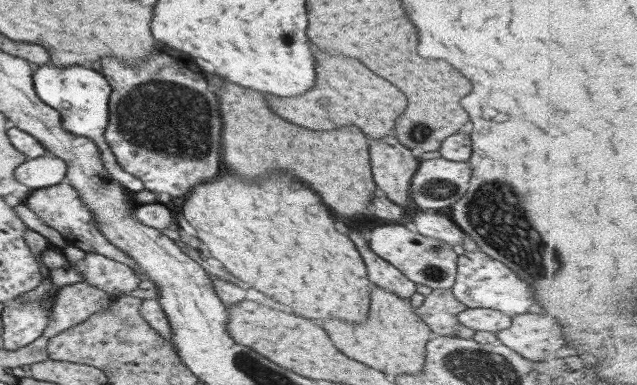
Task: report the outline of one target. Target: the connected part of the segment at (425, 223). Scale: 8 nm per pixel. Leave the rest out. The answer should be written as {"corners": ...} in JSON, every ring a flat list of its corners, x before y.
{"corners":[[428,208,424,209,424,211,417,211,412,218,410,226,416,233,428,238,437,238,453,246,463,244,462,239,465,236,463,230,451,217,440,216,434,209]]}

